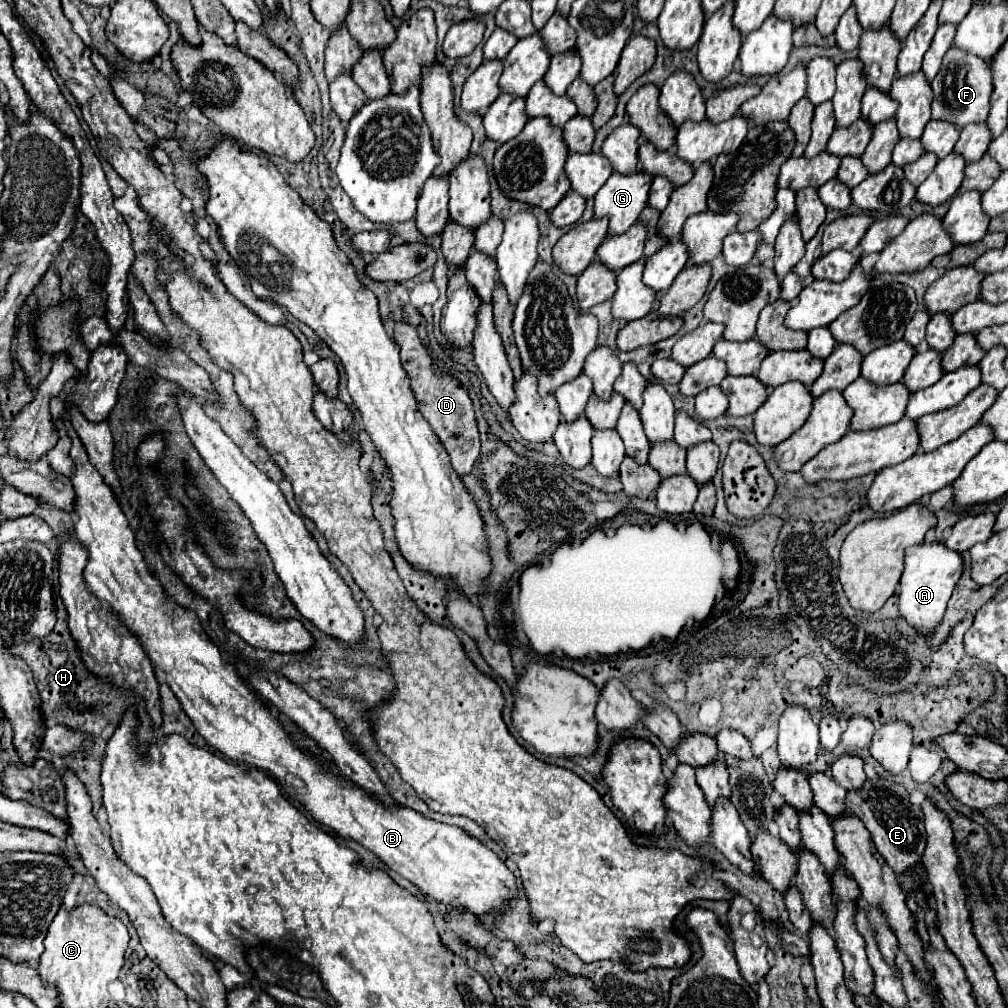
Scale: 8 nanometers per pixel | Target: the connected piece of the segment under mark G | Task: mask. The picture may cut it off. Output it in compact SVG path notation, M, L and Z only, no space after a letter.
M612 173L608 183L594 197L596 217L610 219L610 233L618 235L638 219L640 211L648 205L648 191L654 177L650 173Z

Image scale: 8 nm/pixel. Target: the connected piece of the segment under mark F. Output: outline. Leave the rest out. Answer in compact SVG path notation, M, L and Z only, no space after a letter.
M952 45L946 51L942 67L930 85L934 91L932 119L946 119L958 127L964 127L966 123L972 121L986 121L992 95L992 73L990 73L990 63L986 59Z

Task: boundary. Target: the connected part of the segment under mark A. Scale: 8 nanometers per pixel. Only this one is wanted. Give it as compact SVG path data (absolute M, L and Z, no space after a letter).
M922 541L910 549L906 549L904 557L904 573L900 579L900 615L924 637L932 635L938 627L946 601L950 599L954 585L962 575L964 563L958 551L952 551L944 545L944 541Z

